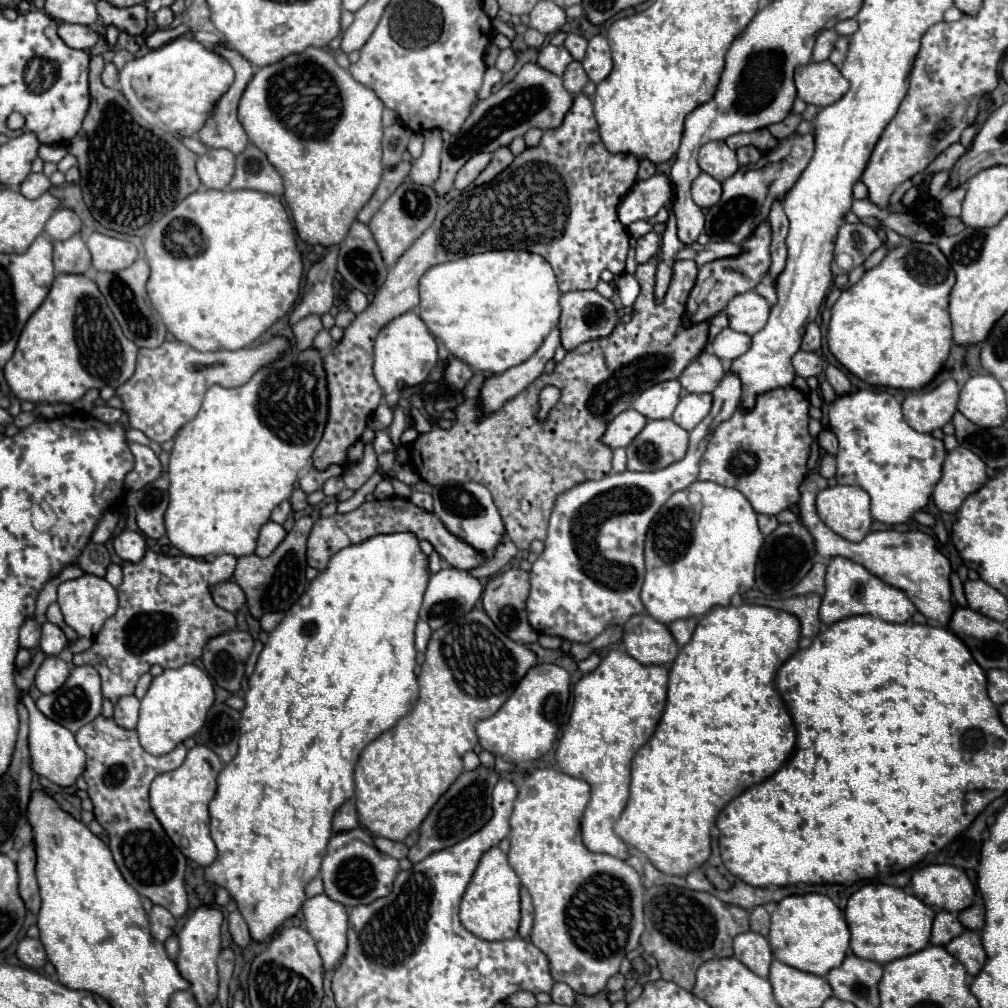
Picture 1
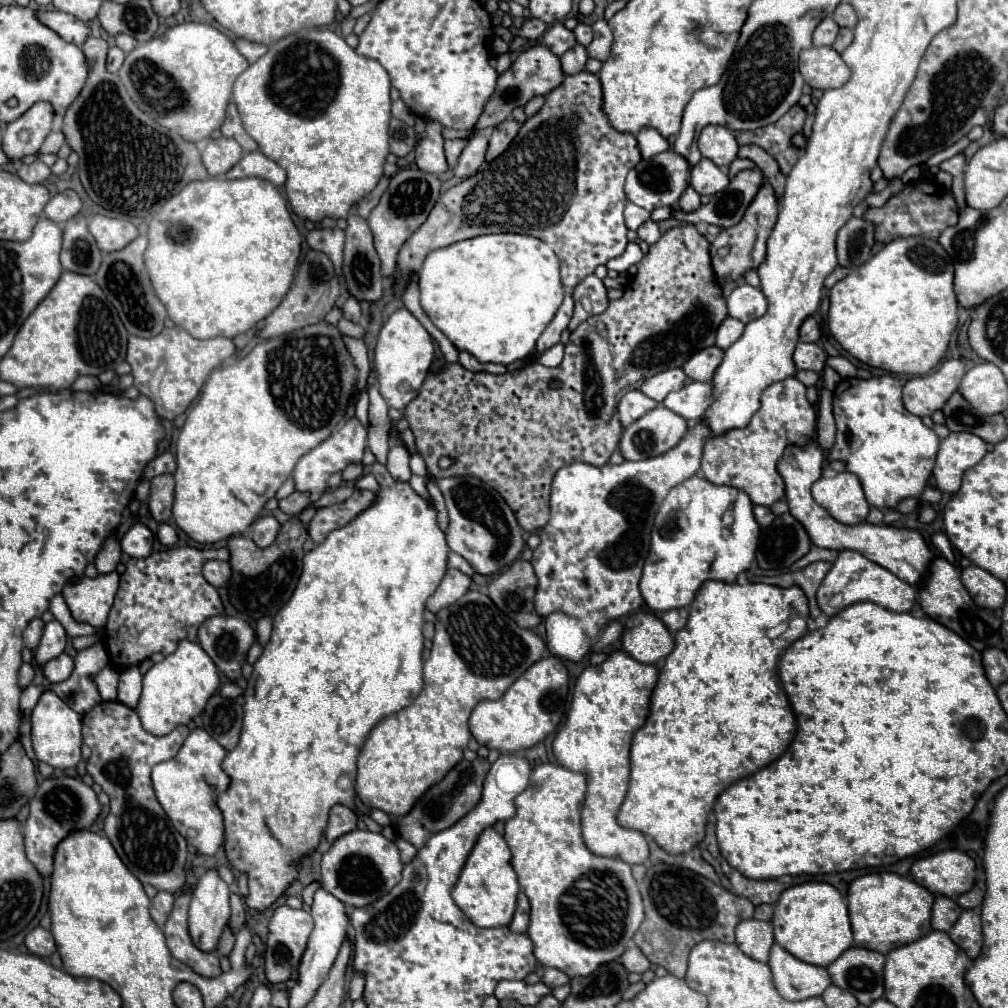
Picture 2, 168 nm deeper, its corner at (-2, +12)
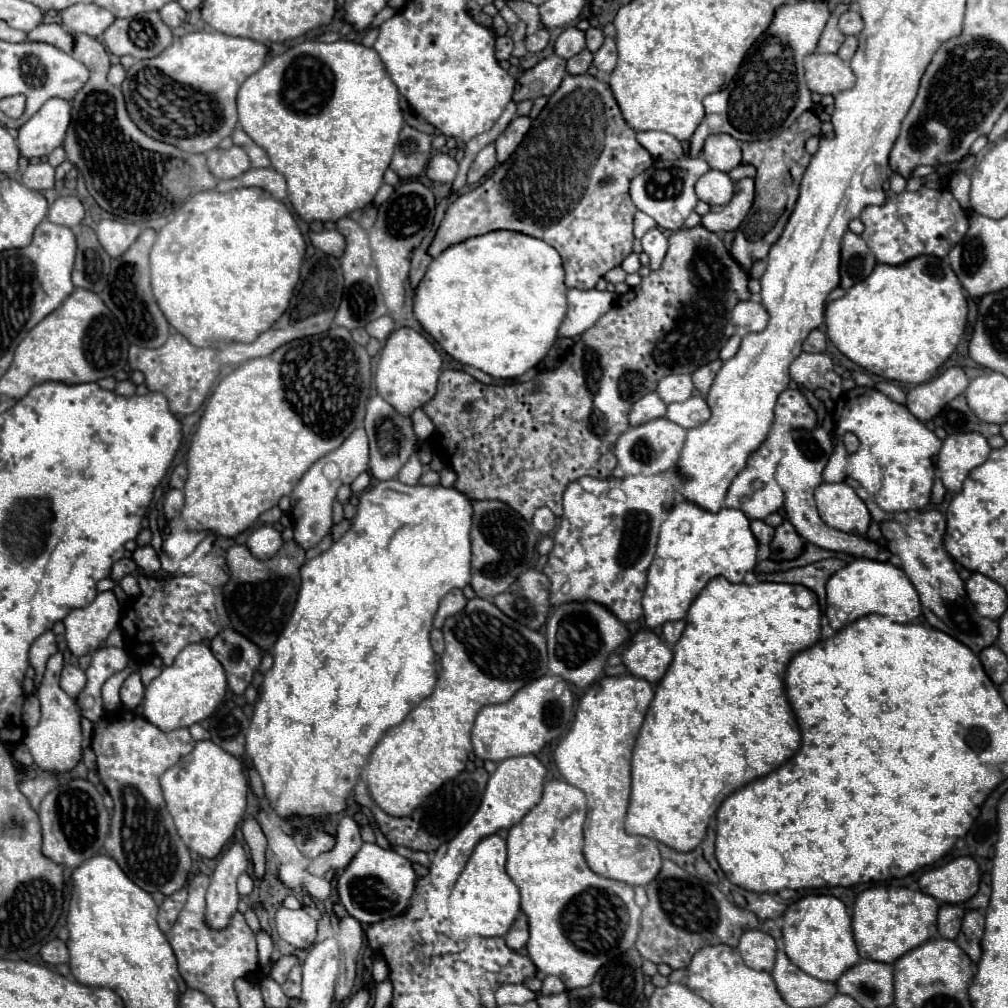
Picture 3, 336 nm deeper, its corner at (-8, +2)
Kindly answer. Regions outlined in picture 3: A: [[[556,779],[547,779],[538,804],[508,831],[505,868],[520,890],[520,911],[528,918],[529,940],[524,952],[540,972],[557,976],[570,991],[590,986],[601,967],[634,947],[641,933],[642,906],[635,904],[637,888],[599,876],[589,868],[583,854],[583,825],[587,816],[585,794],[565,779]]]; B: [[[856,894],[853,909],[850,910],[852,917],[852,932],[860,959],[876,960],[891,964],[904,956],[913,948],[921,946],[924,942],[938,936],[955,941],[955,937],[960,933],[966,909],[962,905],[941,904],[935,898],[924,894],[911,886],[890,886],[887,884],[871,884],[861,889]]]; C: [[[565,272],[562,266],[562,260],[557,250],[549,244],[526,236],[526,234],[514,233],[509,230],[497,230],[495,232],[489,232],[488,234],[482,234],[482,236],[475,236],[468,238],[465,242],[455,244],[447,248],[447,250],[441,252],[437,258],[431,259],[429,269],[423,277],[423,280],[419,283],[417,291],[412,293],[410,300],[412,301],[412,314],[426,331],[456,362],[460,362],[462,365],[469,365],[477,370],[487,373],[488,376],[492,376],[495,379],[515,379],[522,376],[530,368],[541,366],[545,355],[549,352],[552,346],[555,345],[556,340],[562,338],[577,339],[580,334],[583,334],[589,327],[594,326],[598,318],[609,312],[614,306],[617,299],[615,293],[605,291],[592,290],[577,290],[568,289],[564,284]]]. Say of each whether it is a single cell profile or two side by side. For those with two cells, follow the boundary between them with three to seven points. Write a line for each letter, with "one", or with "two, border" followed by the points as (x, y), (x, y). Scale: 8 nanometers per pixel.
A: one
B: two, border (941, 904), (937, 912), (937, 933), (939, 935)
C: two, border (568, 289), (565, 297), (567, 311), (558, 328), (558, 337)

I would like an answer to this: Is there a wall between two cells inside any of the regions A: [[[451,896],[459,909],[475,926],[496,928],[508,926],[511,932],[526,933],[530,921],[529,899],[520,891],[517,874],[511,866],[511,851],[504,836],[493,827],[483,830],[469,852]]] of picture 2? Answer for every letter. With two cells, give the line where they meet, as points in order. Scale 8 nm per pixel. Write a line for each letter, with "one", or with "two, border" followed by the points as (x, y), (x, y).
A: two, border (520, 891), (516, 897), (515, 909), (508, 925)

